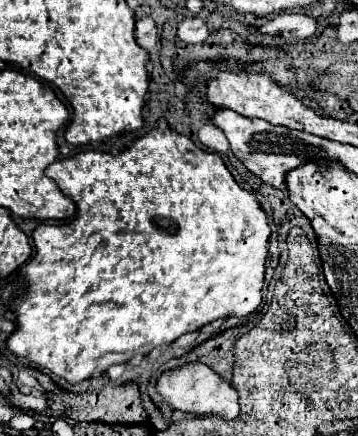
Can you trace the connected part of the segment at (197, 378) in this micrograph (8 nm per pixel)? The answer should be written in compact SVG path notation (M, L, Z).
M199 362L163 372L157 380L157 392L171 406L171 410L181 410L195 416L219 416L223 420L233 420L239 414L237 392L231 388L231 384Z

